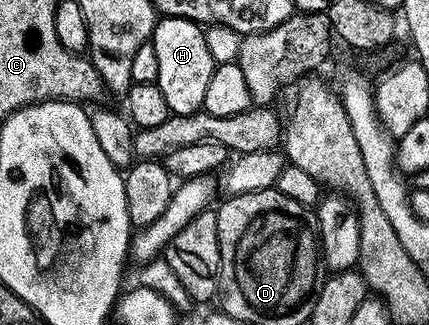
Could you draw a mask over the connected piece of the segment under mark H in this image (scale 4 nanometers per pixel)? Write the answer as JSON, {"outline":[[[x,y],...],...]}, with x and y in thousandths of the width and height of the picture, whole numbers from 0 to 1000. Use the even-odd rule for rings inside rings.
{"outline":[[[410,49],[380,55],[361,77],[357,132],[375,215],[368,265],[375,289],[385,289],[385,314],[394,314],[399,351],[455,357],[473,342],[478,289],[487,280],[487,252],[497,252],[506,206],[480,135],[476,89],[450,62],[424,62]]]}

